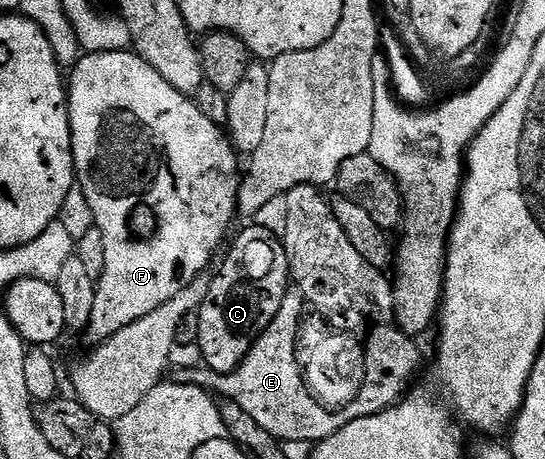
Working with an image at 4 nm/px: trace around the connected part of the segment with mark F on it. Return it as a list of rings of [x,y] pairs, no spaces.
[[[133,50],[113,51],[112,53],[86,53],[79,58],[78,64],[68,75],[68,106],[70,108],[70,136],[74,150],[74,173],[77,186],[82,187],[84,196],[94,214],[94,226],[104,237],[104,273],[97,279],[95,289],[95,304],[92,308],[91,321],[88,326],[91,344],[99,345],[111,339],[120,329],[140,321],[140,317],[148,317],[152,309],[160,309],[180,290],[178,270],[182,267],[183,280],[193,281],[203,274],[202,271],[214,259],[222,238],[230,231],[234,219],[238,215],[238,188],[242,186],[242,175],[238,171],[239,152],[234,150],[227,132],[218,127],[194,104],[189,95],[182,95],[148,61],[135,55]]]

